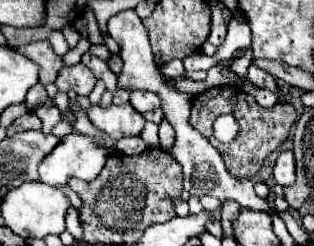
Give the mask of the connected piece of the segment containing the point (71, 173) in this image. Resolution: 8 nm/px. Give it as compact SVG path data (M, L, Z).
M72 132L40 162L40 182L50 186L66 186L74 176L90 180L100 174L106 160L108 150L98 140Z

